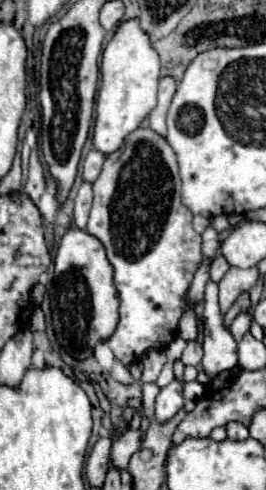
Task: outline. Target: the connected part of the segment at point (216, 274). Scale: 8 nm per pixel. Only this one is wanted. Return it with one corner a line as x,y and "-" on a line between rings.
219,255
219,257
215,257
215,261
213,261
213,265
211,265
211,271
209,271
209,275
211,275
211,281
221,281
221,277
227,273
227,269
229,269
229,263
227,263
227,259
223,257
223,255

